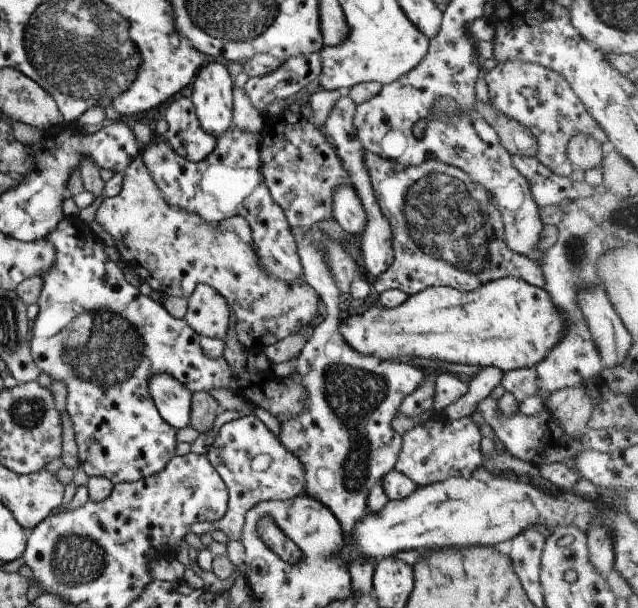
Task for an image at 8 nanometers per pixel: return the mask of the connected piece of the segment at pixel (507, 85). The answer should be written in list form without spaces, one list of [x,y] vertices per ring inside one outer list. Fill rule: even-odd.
[[[523,61],[497,62],[491,70],[482,73],[487,86],[489,103],[497,112],[514,119],[524,125],[530,134],[536,139],[537,153],[534,155],[537,161],[550,169],[554,174],[568,177],[573,167],[566,156],[566,145],[569,139],[577,134],[593,136],[600,145],[607,141],[604,131],[595,123],[595,120],[587,113],[585,106],[570,88],[570,85],[557,72],[543,66]]]

